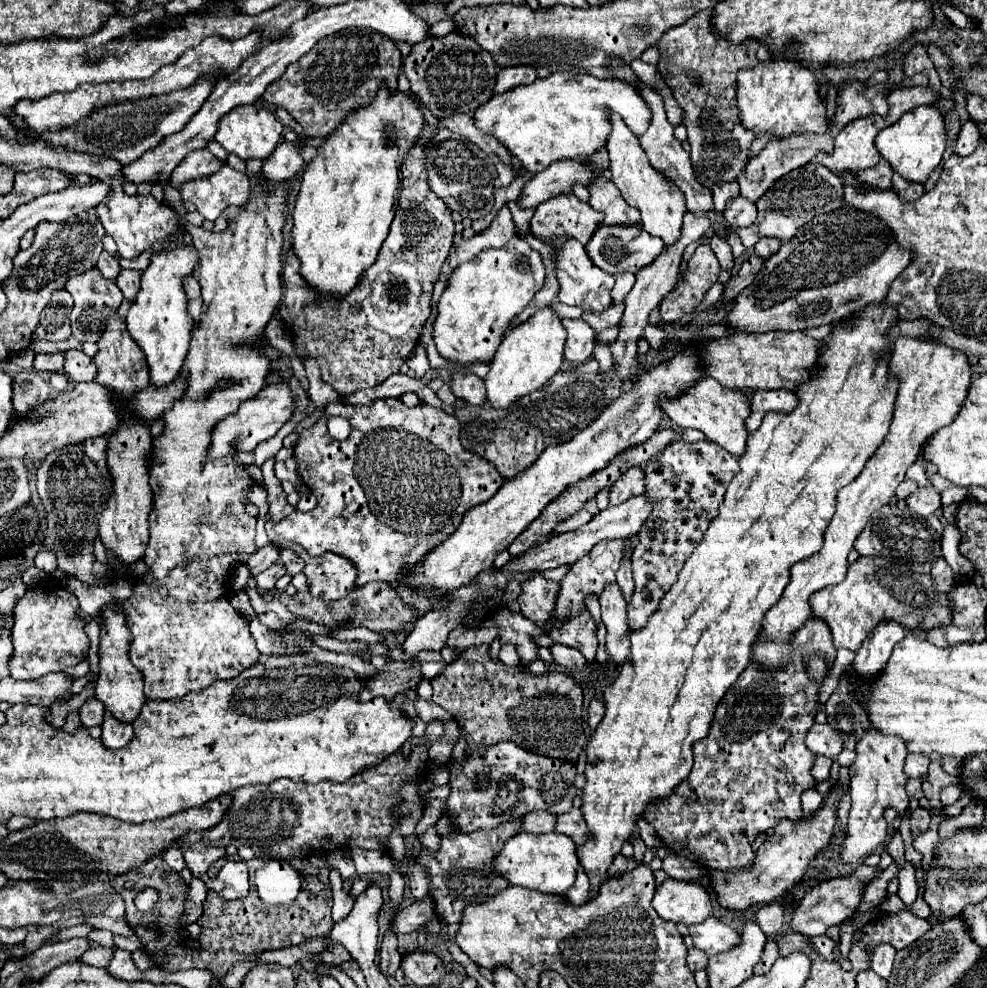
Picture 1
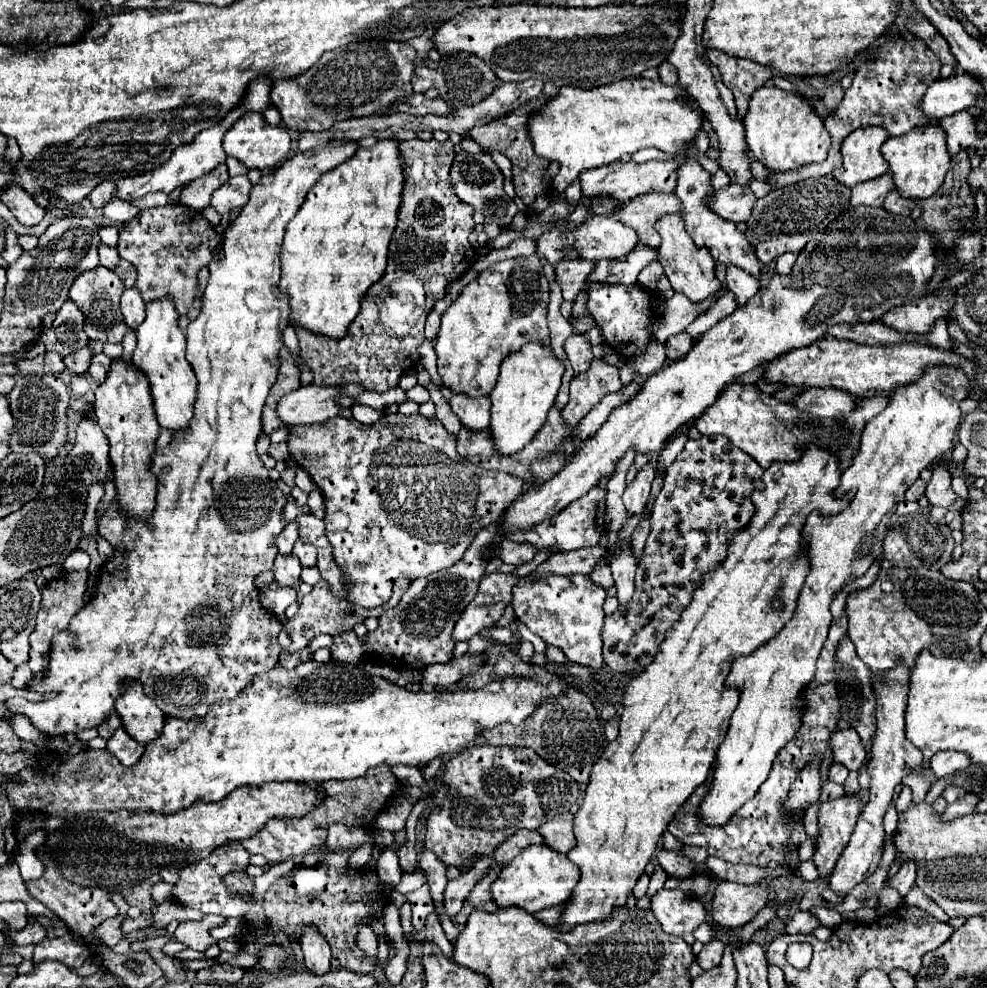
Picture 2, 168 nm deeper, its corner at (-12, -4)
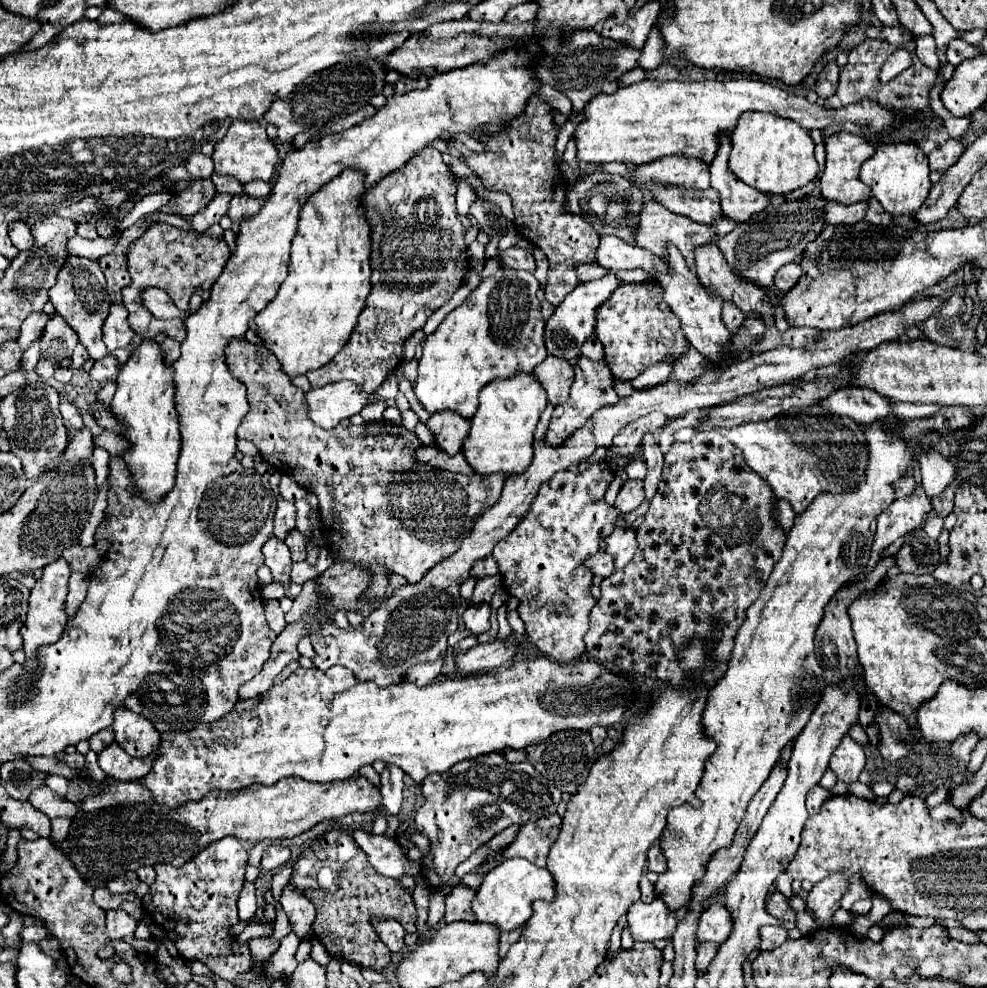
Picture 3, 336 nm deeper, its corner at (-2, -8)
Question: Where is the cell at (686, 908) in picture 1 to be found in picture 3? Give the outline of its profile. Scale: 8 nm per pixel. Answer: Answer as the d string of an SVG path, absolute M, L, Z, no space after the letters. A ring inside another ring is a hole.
M661 898L653 902L635 902L627 912L627 926L635 942L655 942L673 936L677 920Z

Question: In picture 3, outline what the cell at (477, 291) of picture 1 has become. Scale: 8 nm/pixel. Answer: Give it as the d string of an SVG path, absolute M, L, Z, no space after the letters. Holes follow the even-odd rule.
M501 268L491 278L483 280L469 294L469 298L459 308L455 308L431 336L425 338L417 380L413 382L413 392L429 414L453 410L463 418L471 418L477 412L477 396L483 386L499 378L511 378L517 372L529 374L537 364L541 364L547 358L543 342L545 320L541 316L541 306L535 296L537 290L539 282L533 274Z

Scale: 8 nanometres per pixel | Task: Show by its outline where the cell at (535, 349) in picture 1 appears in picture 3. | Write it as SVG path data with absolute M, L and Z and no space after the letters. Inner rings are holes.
M517 374L513 380L495 380L479 394L479 408L471 418L471 428L463 444L463 456L479 476L503 472L517 476L529 468L533 458L533 432L547 406L547 396L533 374Z

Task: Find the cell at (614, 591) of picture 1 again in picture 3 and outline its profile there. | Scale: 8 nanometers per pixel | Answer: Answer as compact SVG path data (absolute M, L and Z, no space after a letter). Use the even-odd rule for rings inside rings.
M617 526L607 538L607 554L615 558L615 568L623 568L631 562L635 550L637 550L637 540L635 540L635 528L621 528Z

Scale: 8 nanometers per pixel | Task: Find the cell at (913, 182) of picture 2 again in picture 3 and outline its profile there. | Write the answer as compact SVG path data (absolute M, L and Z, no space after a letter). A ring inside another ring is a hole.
M893 142L893 144L881 144L875 154L861 166L859 178L863 184L871 188L871 196L879 200L883 210L891 216L903 216L913 214L921 204L925 202L931 182L929 182L929 164L925 160L925 154L917 144L909 142Z

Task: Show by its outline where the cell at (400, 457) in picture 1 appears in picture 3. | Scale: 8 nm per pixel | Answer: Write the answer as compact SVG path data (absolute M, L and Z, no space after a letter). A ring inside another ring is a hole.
M235 340L229 348L225 348L225 356L229 372L245 384L249 398L249 412L245 420L241 420L241 428L237 428L237 436L251 440L265 462L281 474L291 476L297 484L319 498L323 534L327 544L339 550L337 560L363 564L373 570L373 584L359 600L359 606L365 606L371 600L383 600L387 590L387 572L401 574L409 584L417 584L429 568L461 548L461 542L471 532L475 520L487 510L487 506L491 508L499 500L505 484L503 474L493 474L489 478L477 474L463 476L419 464L413 458L415 450L421 446L417 436L403 426L385 420L363 426L337 426L333 430L317 428L309 420L309 408L305 408L305 404L297 404L297 390L301 388L283 374L281 364L273 354L251 342L241 344L241 340Z

